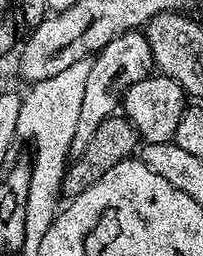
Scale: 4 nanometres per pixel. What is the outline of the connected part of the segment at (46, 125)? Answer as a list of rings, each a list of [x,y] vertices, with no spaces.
[[[86,58],[67,66],[52,78],[43,78],[21,97],[17,135],[23,141],[33,143],[30,193],[27,194],[26,212],[49,212],[49,204],[59,204],[61,180],[71,160],[75,122],[79,122],[79,110],[83,103],[83,89],[87,86],[87,73],[91,70],[91,59]]]

